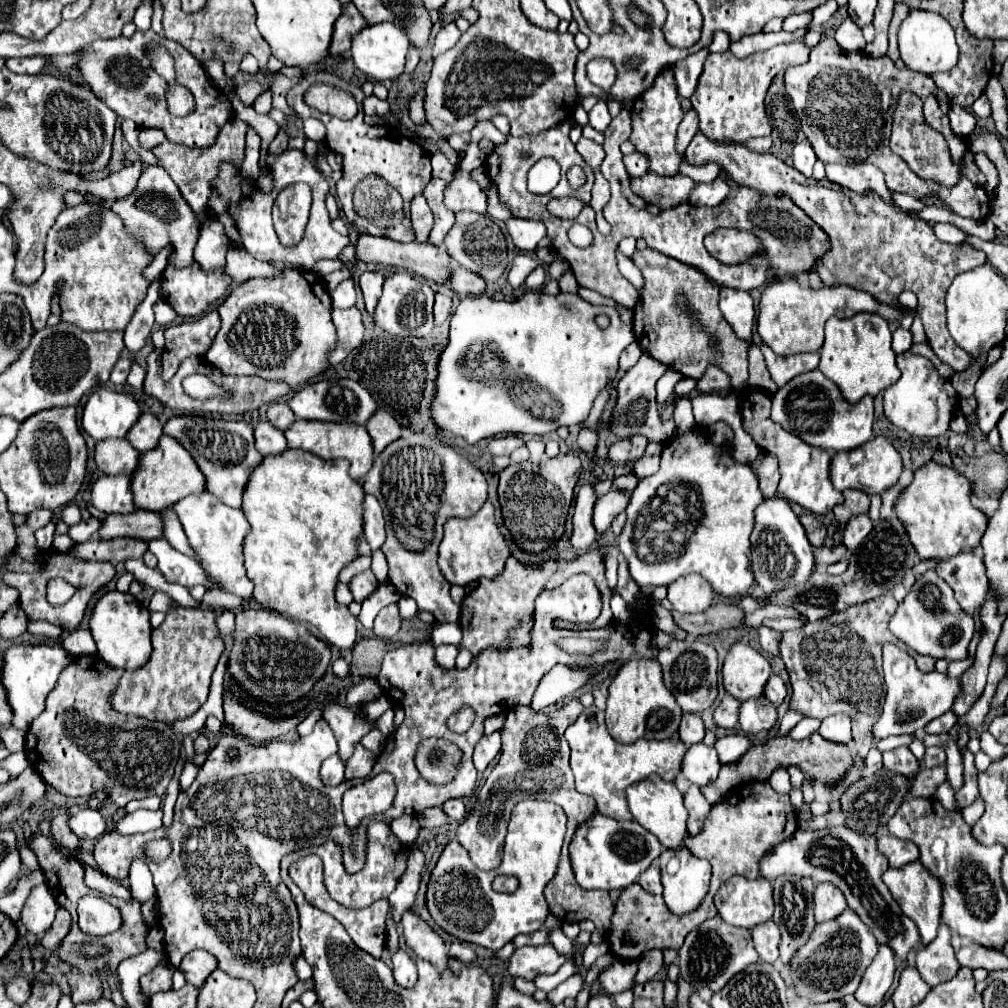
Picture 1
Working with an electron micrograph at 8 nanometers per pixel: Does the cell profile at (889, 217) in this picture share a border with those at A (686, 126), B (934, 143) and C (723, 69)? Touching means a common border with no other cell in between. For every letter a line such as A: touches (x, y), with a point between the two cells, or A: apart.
A: touches (690, 141)
B: apart
C: touches (718, 138)

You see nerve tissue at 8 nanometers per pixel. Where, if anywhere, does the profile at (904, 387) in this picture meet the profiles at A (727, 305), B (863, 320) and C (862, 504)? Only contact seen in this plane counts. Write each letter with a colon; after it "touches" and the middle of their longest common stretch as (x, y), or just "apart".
A: apart
B: touches (899, 376)
C: apart

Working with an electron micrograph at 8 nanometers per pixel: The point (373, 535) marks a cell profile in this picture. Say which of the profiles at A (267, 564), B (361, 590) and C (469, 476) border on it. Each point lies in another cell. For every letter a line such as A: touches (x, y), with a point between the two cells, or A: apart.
A: touches (362, 513)
B: apart
C: touches (382, 514)

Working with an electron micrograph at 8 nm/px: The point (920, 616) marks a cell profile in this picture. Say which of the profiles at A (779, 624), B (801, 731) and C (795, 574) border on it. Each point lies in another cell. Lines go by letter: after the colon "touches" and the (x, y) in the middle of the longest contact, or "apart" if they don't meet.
A: apart
B: apart
C: apart

